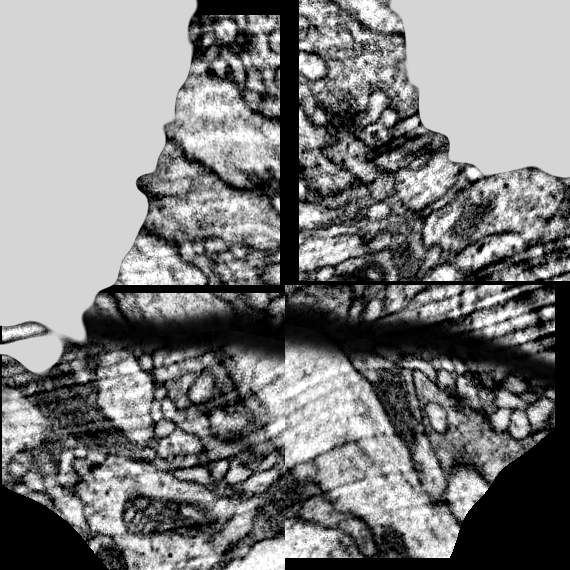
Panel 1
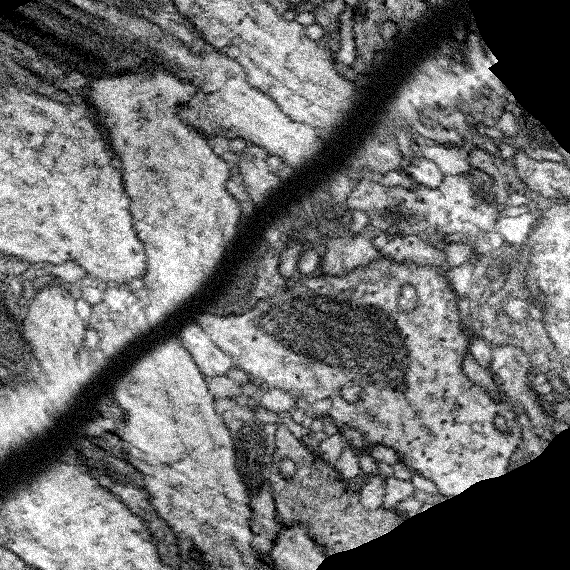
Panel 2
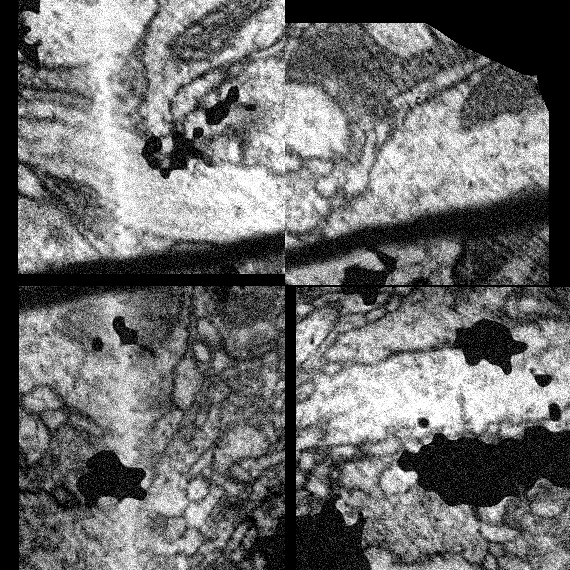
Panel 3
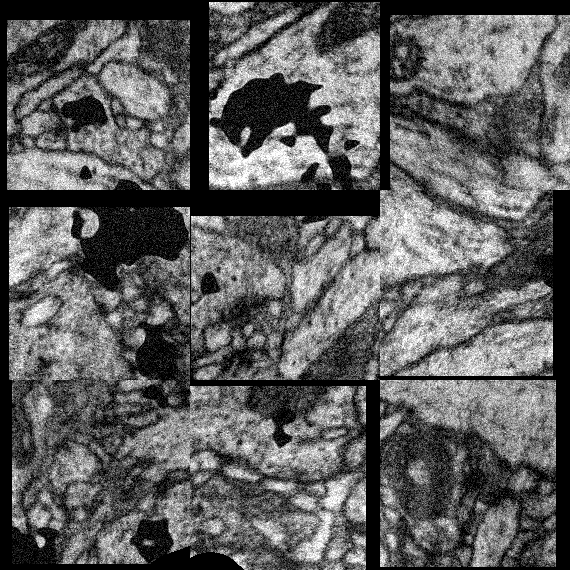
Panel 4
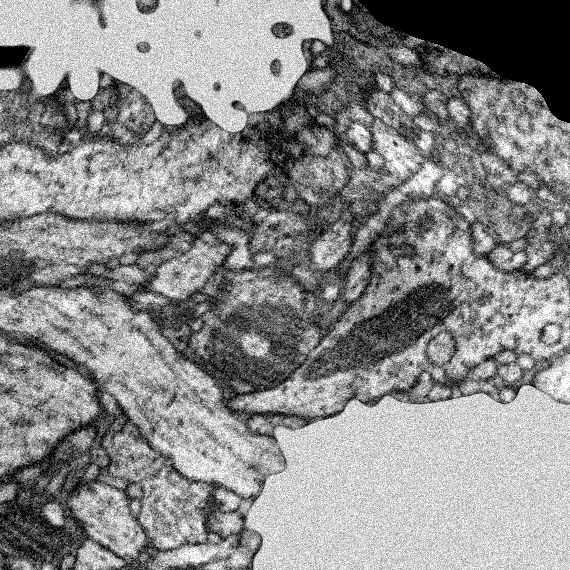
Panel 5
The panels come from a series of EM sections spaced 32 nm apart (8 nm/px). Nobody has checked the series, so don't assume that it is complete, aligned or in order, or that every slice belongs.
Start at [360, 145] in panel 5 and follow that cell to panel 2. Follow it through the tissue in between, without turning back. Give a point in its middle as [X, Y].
[426, 174]

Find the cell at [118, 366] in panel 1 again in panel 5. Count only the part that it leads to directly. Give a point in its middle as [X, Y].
[105, 510]

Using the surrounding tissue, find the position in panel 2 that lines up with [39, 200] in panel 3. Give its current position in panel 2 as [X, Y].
[272, 496]

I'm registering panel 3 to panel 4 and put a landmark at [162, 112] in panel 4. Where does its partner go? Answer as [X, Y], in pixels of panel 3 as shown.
[333, 147]

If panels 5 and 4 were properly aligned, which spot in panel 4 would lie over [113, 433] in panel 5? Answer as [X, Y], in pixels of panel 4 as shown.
[159, 165]

